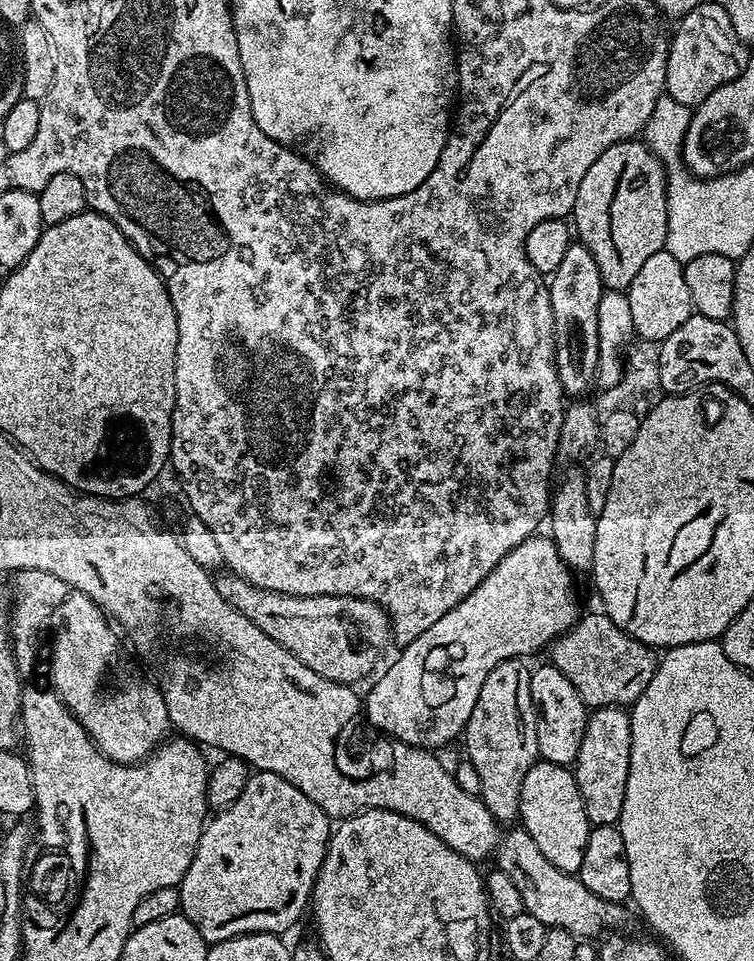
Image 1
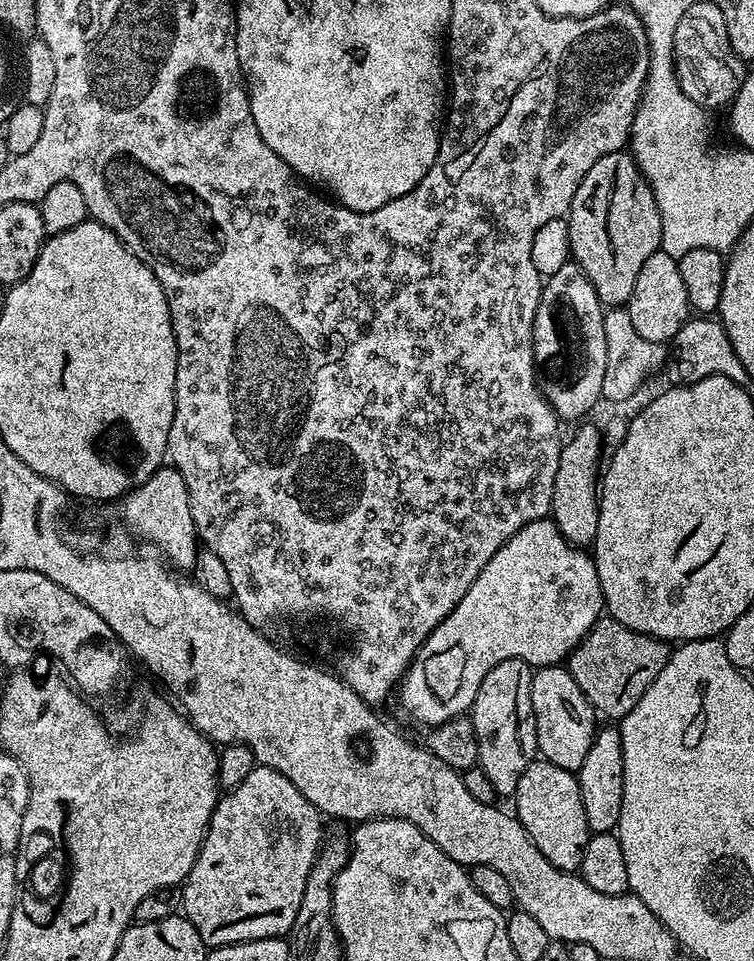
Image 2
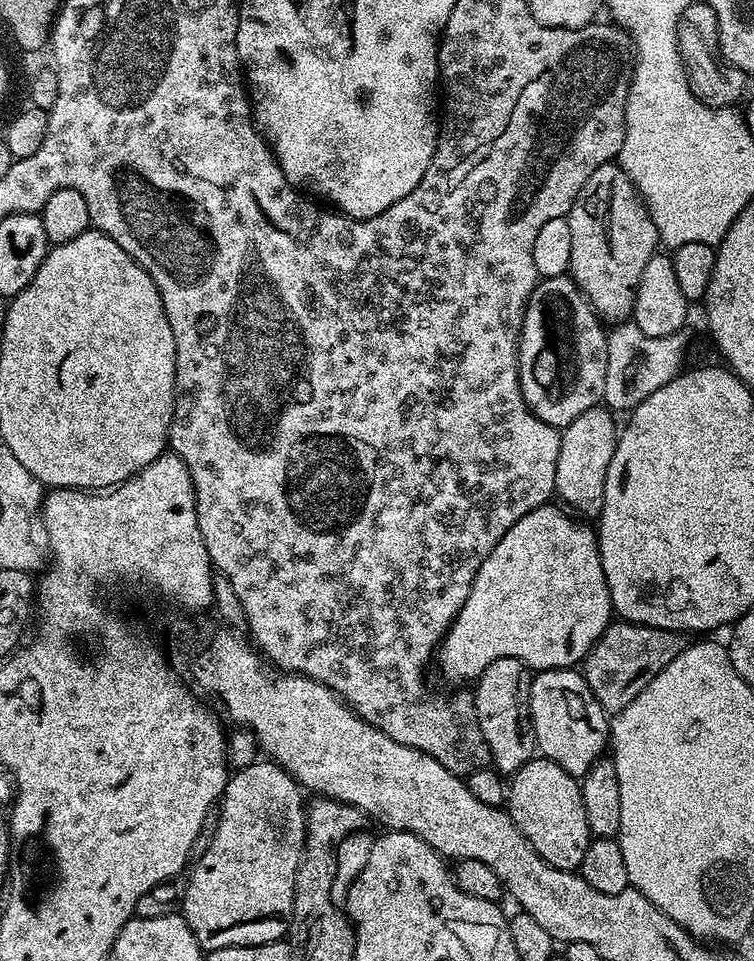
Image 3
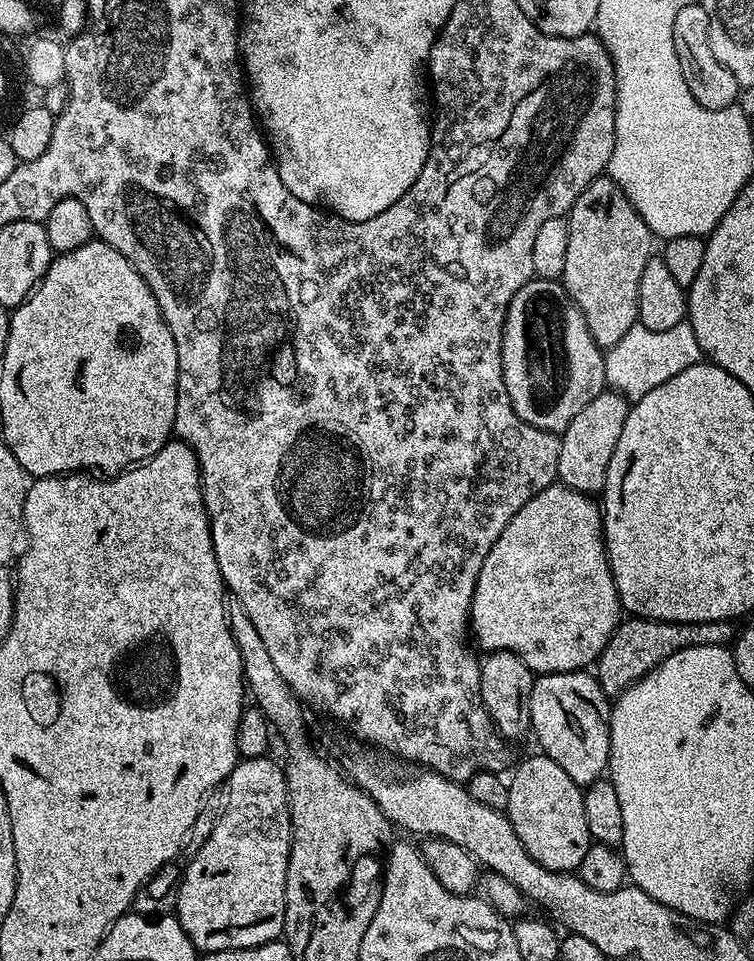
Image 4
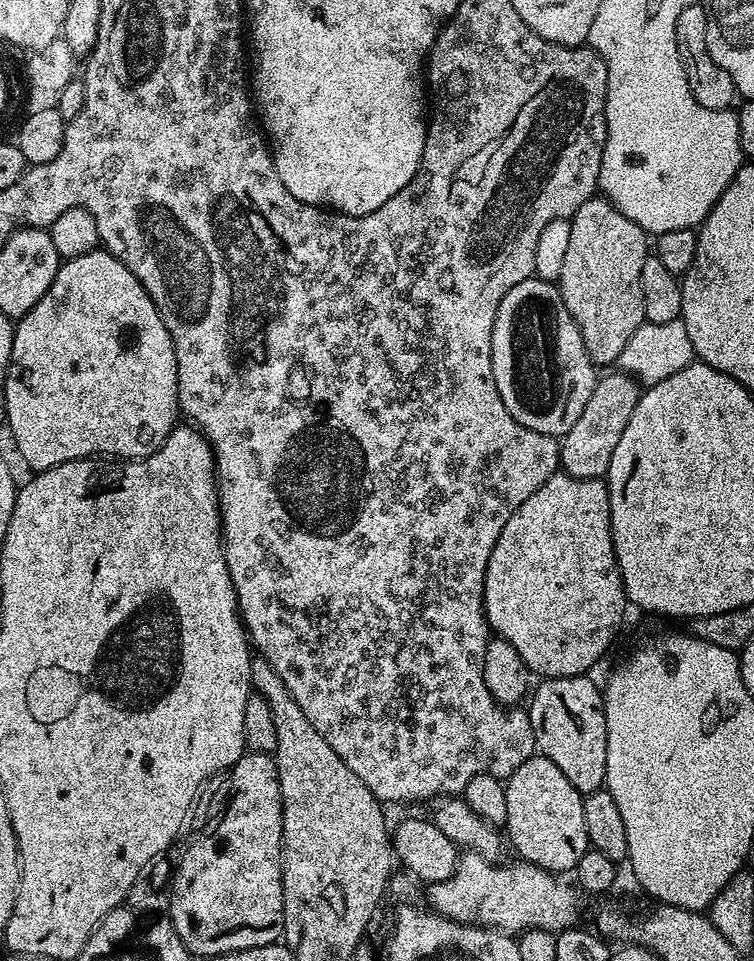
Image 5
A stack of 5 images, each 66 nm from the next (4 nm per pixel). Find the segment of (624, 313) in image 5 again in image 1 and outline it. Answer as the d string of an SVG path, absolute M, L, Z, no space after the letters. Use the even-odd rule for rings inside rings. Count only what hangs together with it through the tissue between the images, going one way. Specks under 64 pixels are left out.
M636 138L612 144L610 150L606 150L606 154L602 154L602 158L598 158L590 170L586 170L586 178L582 178L582 186L578 186L578 198L572 207L570 220L579 243L584 244L594 256L605 289L627 290L638 275L638 269L651 256L665 251L668 233L667 189L668 178L664 165L648 149L647 144Z

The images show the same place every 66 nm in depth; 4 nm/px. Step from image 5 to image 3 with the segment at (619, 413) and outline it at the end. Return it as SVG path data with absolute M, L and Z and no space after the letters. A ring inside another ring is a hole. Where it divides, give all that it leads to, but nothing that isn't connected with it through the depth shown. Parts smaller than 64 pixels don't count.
M597 406L586 410L586 414L578 414L578 418L574 418L574 422L570 422L568 427L560 432L558 470L552 472L552 483L555 495L560 495L559 499L577 517L599 517L604 505L606 470L612 466L618 435L615 418L617 417L607 407Z

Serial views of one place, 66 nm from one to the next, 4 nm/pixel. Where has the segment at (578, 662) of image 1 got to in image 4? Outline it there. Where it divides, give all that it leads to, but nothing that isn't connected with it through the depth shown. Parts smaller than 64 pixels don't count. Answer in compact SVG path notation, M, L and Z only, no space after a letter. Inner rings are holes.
M628 618L616 625L612 637L606 642L599 660L594 665L594 675L600 689L609 698L615 698L628 687L656 669L670 654L694 646L723 648L731 645L738 635L738 628L731 620L714 622L666 622Z

